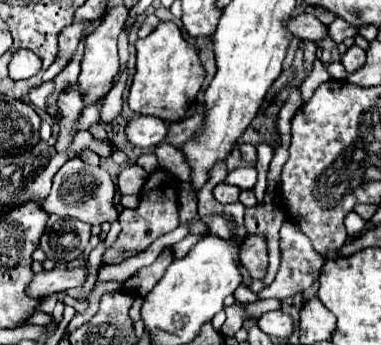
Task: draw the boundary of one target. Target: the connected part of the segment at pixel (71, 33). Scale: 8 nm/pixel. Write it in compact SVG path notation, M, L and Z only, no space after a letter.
M76 22L76 24L70 24L66 26L60 36L58 36L58 46L60 46L60 52L56 56L56 62L44 72L44 82L48 80L54 80L64 68L66 68L66 62L70 62L70 58L74 56L74 50L78 48L78 42L82 40L82 34L86 30L86 26L90 26L90 22Z

